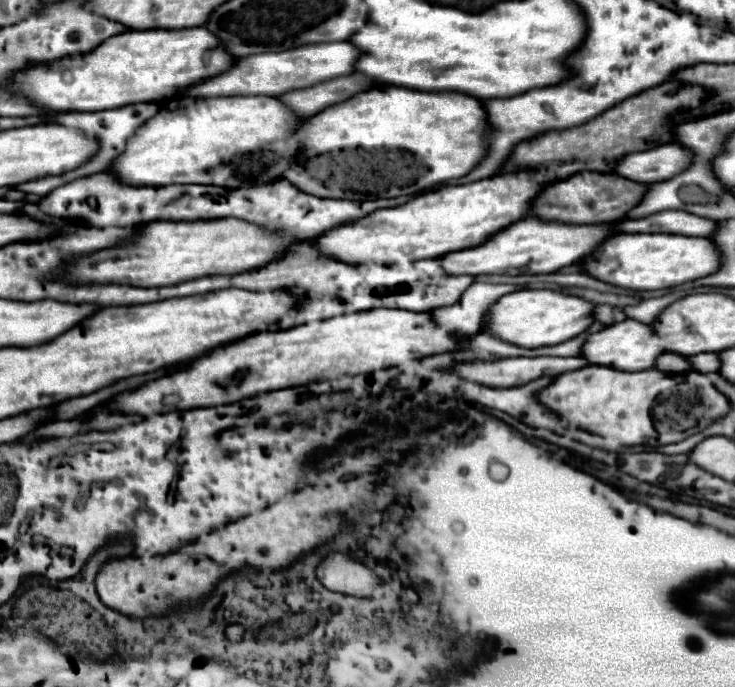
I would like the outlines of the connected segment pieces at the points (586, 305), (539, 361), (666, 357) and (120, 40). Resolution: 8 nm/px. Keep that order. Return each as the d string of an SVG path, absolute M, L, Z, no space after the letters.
M517 290L503 296L491 308L485 326L493 332L493 336L523 348L555 346L583 334L595 322L593 310L593 302L579 296L563 294L559 290Z
M539 356L539 358L503 358L503 360L495 360L495 362L471 362L471 364L457 364L453 374L459 374L463 378L471 378L479 384L485 386L499 386L499 388L511 388L511 386L523 386L525 382L533 382L541 376L551 376L557 378L565 372L571 370L579 370L589 366L589 362L585 362L585 358L577 356L577 358L551 358L551 356Z
M665 352L657 360L657 368L663 370L663 372L669 372L669 374L681 374L681 372L691 370L691 362L685 356L679 356L679 354L673 354L673 352Z
M205 26L180 30L129 30L127 34L109 38L109 42L105 40L101 46L97 46L93 52L85 56L71 56L71 58L63 58L61 62L55 60L55 62L33 66L29 70L19 72L13 82L13 92L23 94L35 104L49 110L95 112L95 110L121 108L121 106L139 104L139 102L171 100L173 90L181 90L181 86L191 86L193 82L199 82L201 78L213 78L213 74L221 74L233 64L233 60L237 58L233 58L233 54L225 54L225 50L221 50L221 44L217 42L217 36L209 34Z

